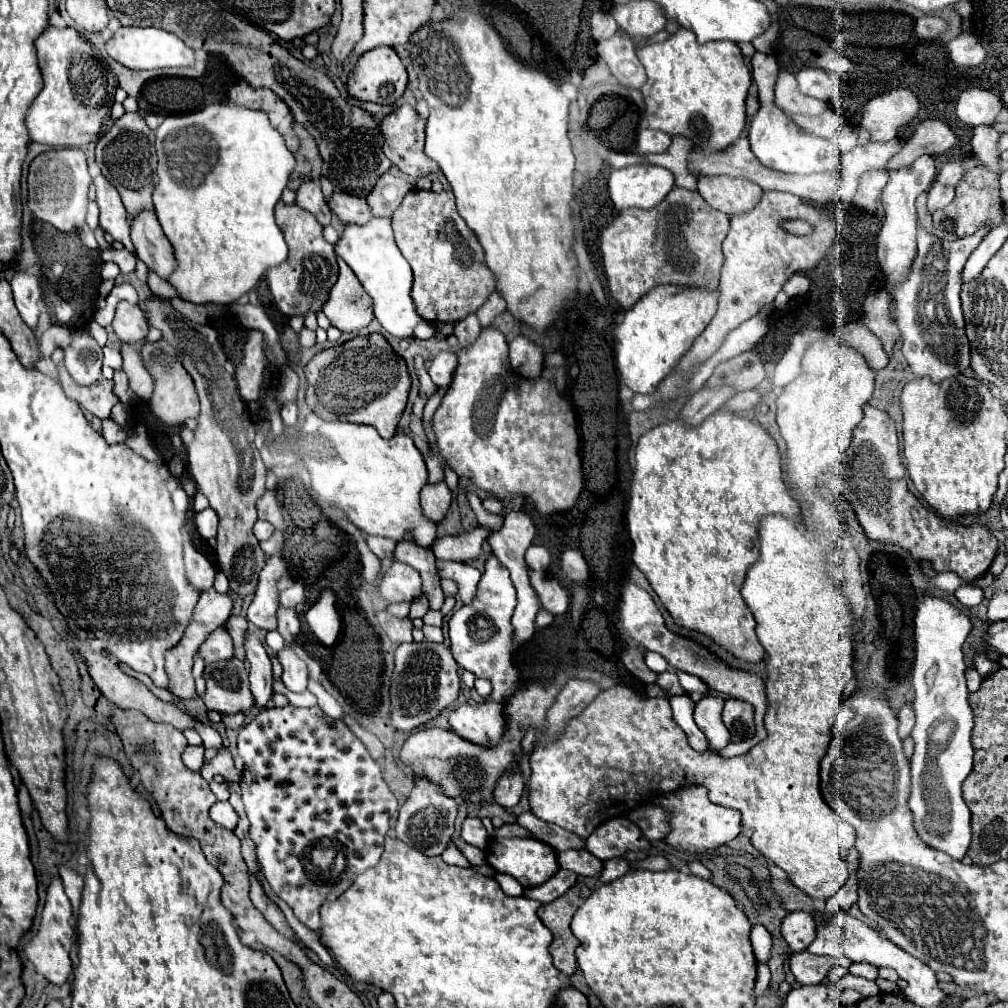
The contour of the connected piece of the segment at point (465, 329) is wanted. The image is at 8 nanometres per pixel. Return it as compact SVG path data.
M471 313L471 315L467 315L463 321L459 321L459 323L455 323L455 335L457 335L457 339L459 339L459 343L461 345L471 345L473 341L476 341L477 337L480 335L482 330L481 324L477 318L475 313Z

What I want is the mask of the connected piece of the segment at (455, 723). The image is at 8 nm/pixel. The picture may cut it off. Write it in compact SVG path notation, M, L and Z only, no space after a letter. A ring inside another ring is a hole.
M491 697L477 705L459 705L451 711L449 725L463 739L491 747L505 731L503 705L495 703Z

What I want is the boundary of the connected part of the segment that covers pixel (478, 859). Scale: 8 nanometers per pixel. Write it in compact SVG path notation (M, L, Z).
M465 845L461 851L463 851L463 855L467 857L467 861L471 865L483 865L485 863L485 853L481 849L477 849L473 845Z

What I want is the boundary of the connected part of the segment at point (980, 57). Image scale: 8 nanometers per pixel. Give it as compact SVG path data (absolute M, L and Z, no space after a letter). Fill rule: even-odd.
M963 31L959 33L955 39L951 39L947 43L949 49L949 57L957 67L977 67L987 59L987 51L981 45L981 41L969 33Z

